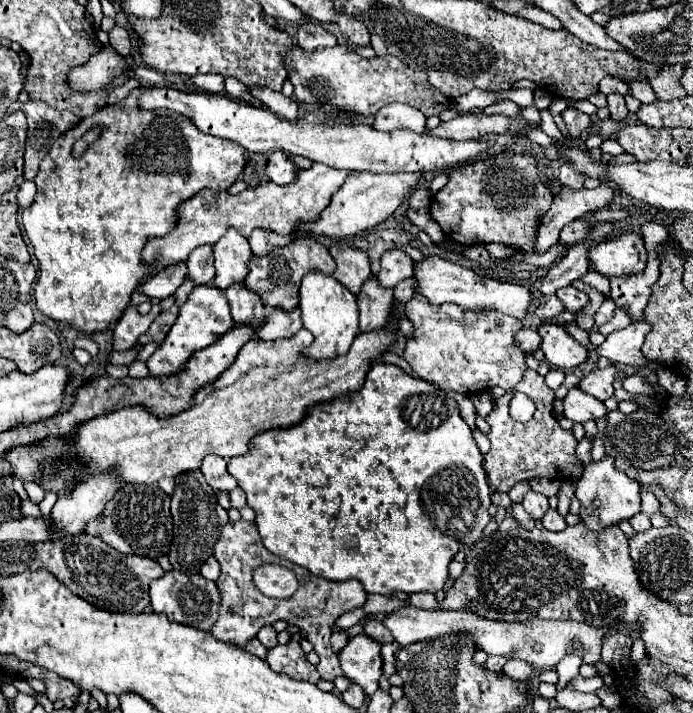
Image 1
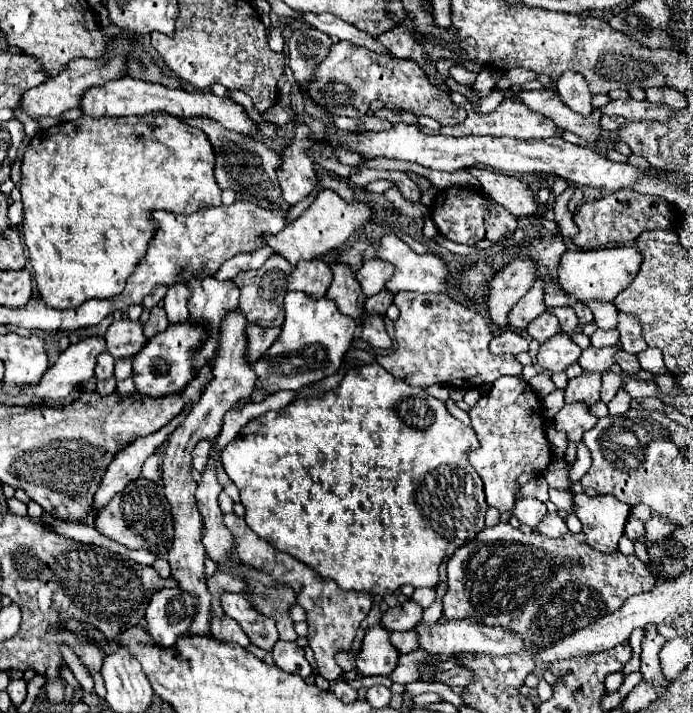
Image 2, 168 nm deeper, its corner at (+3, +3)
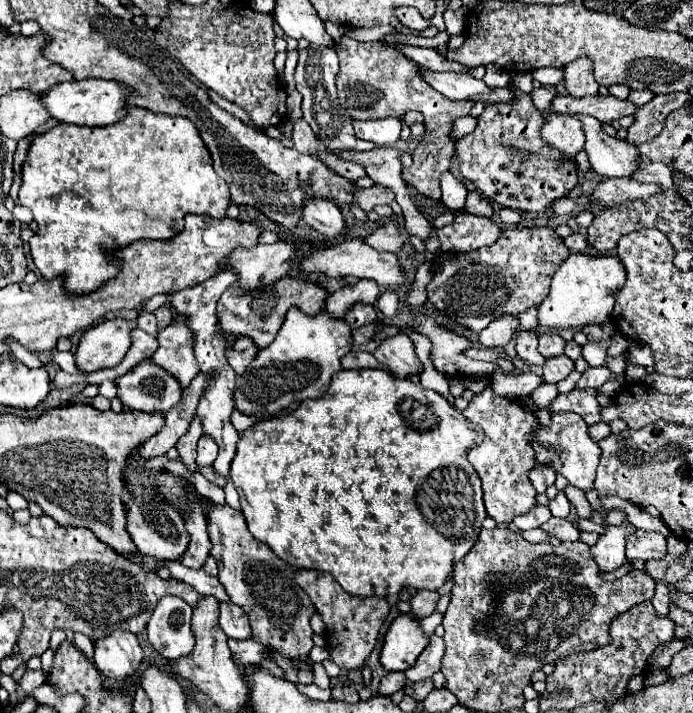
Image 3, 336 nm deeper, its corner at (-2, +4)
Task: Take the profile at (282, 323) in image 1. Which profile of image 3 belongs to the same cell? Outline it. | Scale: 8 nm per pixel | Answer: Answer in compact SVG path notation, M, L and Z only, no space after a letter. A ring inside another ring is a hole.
M244 336L244 338L236 340L234 350L226 352L226 358L228 358L230 366L234 368L234 372L242 374L242 372L246 372L250 362L256 358L256 352L260 352L260 348L256 348L256 344L252 344L252 340L248 340L248 336Z

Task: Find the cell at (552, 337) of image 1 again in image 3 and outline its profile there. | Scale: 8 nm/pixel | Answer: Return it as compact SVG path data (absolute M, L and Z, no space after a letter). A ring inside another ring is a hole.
M560 354L560 356L548 358L548 360L544 362L542 380L544 380L544 382L550 382L550 384L556 384L556 382L564 380L572 370L574 370L574 362L572 362L566 354Z

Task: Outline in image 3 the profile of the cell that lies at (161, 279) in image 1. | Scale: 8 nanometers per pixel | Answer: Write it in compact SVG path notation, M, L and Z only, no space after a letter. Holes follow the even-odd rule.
M140 312L136 322L138 322L138 328L142 328L144 332L148 332L148 334L152 334L152 336L156 336L156 334L158 334L154 312Z

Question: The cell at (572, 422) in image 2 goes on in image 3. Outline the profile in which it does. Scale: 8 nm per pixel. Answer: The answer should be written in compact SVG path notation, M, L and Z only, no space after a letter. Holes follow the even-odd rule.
M552 412L550 428L542 432L542 440L534 440L534 446L536 446L536 460L542 464L550 464L558 474L566 476L566 480L572 486L580 490L588 490L594 486L594 476L596 476L602 450L588 434L588 424L584 424L580 416L566 414L566 412Z

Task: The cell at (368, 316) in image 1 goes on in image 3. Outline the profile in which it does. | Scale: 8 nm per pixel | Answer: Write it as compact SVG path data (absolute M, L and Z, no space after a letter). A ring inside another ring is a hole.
M406 334L382 340L380 346L374 350L374 356L400 378L406 376L416 378L418 372L422 372L420 360L414 352L414 342Z

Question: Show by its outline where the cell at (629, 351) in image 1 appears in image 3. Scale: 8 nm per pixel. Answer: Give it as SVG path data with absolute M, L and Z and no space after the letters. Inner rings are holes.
M588 366L588 370L582 374L576 388L600 388L610 376L612 376L612 372L608 372L606 366L598 366L598 368Z

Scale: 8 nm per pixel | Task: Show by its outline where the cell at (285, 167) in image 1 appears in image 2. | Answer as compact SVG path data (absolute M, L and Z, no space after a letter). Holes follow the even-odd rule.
M293 117L295 129L299 129L299 135L293 139L291 145L283 151L283 169L279 169L279 183L283 189L283 199L293 207L299 201L303 201L317 183L317 173L313 169L313 161L305 155L305 149L313 147L317 141L311 127Z

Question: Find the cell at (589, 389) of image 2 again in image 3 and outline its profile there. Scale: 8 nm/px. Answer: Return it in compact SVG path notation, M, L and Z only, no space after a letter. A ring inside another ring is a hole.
M572 390L568 394L558 394L558 398L552 402L552 412L576 412L580 414L588 424L600 422L600 404L596 400L598 392L580 392Z

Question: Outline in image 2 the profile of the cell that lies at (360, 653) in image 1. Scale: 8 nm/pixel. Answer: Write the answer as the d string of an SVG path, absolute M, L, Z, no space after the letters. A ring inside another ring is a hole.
M383 625L367 629L363 647L355 659L359 673L363 675L389 675L399 661L399 651L391 645L391 633Z

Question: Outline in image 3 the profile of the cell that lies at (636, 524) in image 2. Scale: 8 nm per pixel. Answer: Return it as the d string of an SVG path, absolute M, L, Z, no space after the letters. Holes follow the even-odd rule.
M636 530L628 536L626 556L630 560L656 560L662 558L666 552L666 538L658 532Z

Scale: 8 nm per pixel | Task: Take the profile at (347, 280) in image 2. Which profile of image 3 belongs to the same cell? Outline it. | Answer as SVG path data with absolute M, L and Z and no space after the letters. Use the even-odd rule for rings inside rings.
M356 302L356 304L346 312L346 316L344 316L344 318L346 318L346 322L348 322L352 328L358 328L358 326L364 326L364 324L374 322L378 316L376 316L374 306Z

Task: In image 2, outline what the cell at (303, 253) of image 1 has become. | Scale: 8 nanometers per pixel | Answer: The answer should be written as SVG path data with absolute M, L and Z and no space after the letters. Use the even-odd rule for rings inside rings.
M269 257L259 271L239 273L233 279L233 283L241 291L239 309L241 309L243 317L247 319L247 323L261 325L261 327L281 327L285 293L289 293L289 291L303 291L303 293L311 295L313 299L321 299L327 293L329 285L331 285L331 277L333 277L331 269L323 261L319 261L319 259L301 261L295 267L295 265L287 265L287 261L283 261L283 257ZM259 275L265 275L265 277L259 277Z

